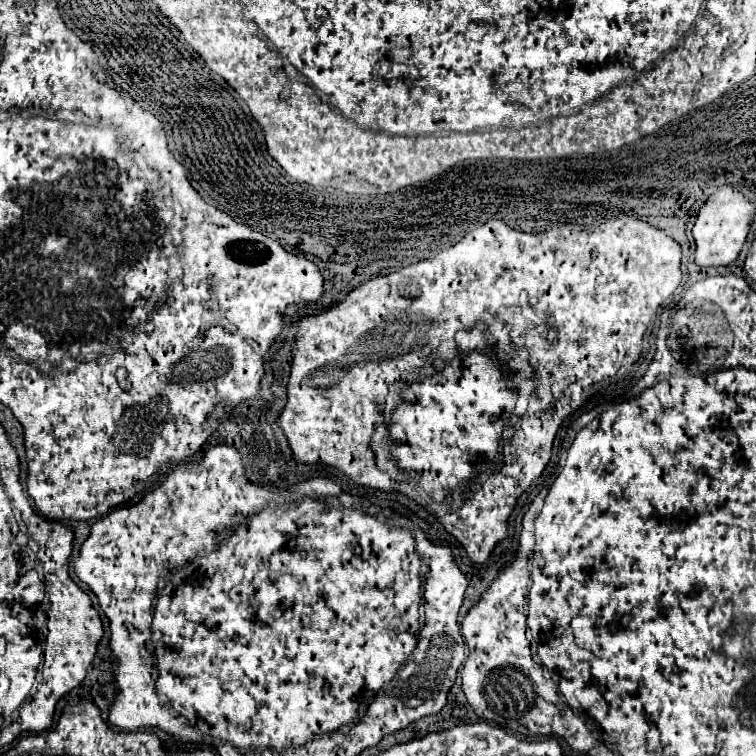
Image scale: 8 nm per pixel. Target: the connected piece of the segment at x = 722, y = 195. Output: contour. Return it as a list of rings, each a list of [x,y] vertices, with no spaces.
[[[722,187],[718,189],[708,201],[706,205],[700,209],[698,213],[698,219],[692,227],[692,235],[694,235],[694,241],[696,241],[696,259],[694,263],[700,267],[700,269],[718,269],[718,267],[726,267],[730,265],[744,241],[746,241],[746,235],[748,235],[748,227],[754,219],[754,205],[738,191],[734,191],[732,187]]]

